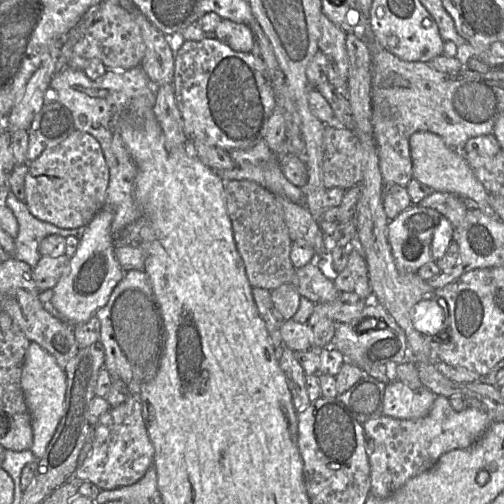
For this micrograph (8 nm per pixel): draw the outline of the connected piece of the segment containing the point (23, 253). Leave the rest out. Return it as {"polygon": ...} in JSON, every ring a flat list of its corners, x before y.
{"polygon":[[12,192,5,198,5,205,11,209,17,222,18,234,15,238,13,258,23,261,32,269,37,265,40,254,39,244,49,235,59,235,64,238,76,237,80,240,86,227,63,229,34,217,23,201,18,200]]}

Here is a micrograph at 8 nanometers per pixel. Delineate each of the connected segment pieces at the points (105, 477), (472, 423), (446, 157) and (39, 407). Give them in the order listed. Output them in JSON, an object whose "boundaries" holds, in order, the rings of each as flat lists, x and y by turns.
{"boundaries":[[[131,394,122,404,110,407,100,416,95,431,92,450,74,474,79,481,90,481,101,490,113,490,138,482,154,464,155,449,142,417,138,395]],[[437,395,429,413,418,419,397,419,386,415,363,423,366,439,374,443,374,449,368,452,370,464,370,494,378,498,387,498,402,487,409,479,429,470,441,455,456,449,466,449,474,444,491,426,488,413,476,408,467,407,455,411,449,399]],[[419,131,412,134,409,138,409,146,413,165,413,178,434,191,450,192,472,199,480,209,492,213,488,192,473,173,464,153,450,148,440,136,428,131]],[[30,342,27,349,21,387,31,415,33,442,30,450,36,458,41,459,63,415,67,376,64,369,57,364,56,359,36,342]]]}

